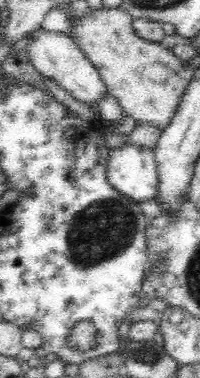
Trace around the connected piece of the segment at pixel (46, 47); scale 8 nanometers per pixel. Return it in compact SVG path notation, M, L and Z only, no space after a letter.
M40 28L30 35L26 48L28 48L29 56L31 56L32 63L36 65L36 69L43 76L55 80L77 102L93 108L93 106L99 106L103 98L109 95L107 85L101 78L96 65L85 56L85 53L80 49L80 45L69 35L49 32Z

